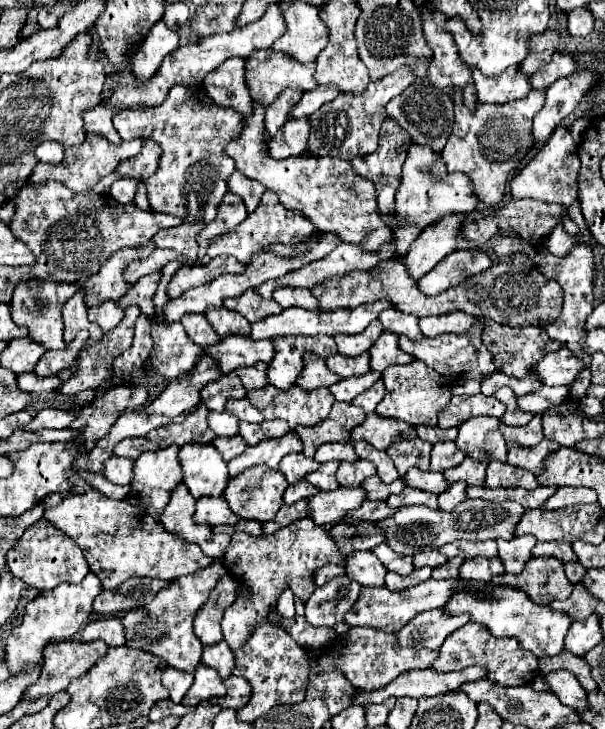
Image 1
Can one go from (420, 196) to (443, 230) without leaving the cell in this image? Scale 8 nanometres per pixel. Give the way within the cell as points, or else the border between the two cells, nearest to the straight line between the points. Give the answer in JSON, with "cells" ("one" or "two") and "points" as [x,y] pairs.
{"cells":"two","points":[[398,254],[405,255],[410,245],[418,238],[418,235],[429,224],[434,224],[441,217]]}

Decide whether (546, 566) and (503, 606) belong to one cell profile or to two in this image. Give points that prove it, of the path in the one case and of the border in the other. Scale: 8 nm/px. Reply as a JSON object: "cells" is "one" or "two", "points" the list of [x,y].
{"cells":"two","points":[[491,583],[497,586],[510,586],[514,589],[522,590],[534,603],[549,606]]}

